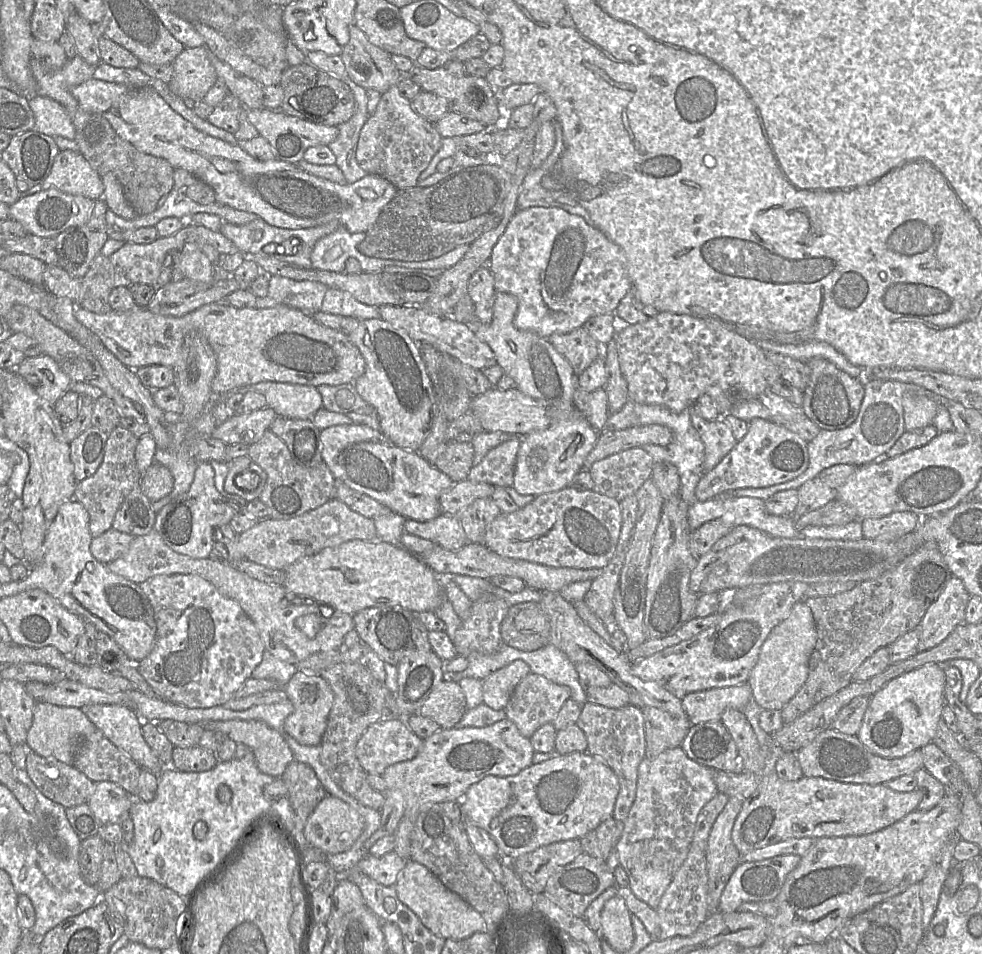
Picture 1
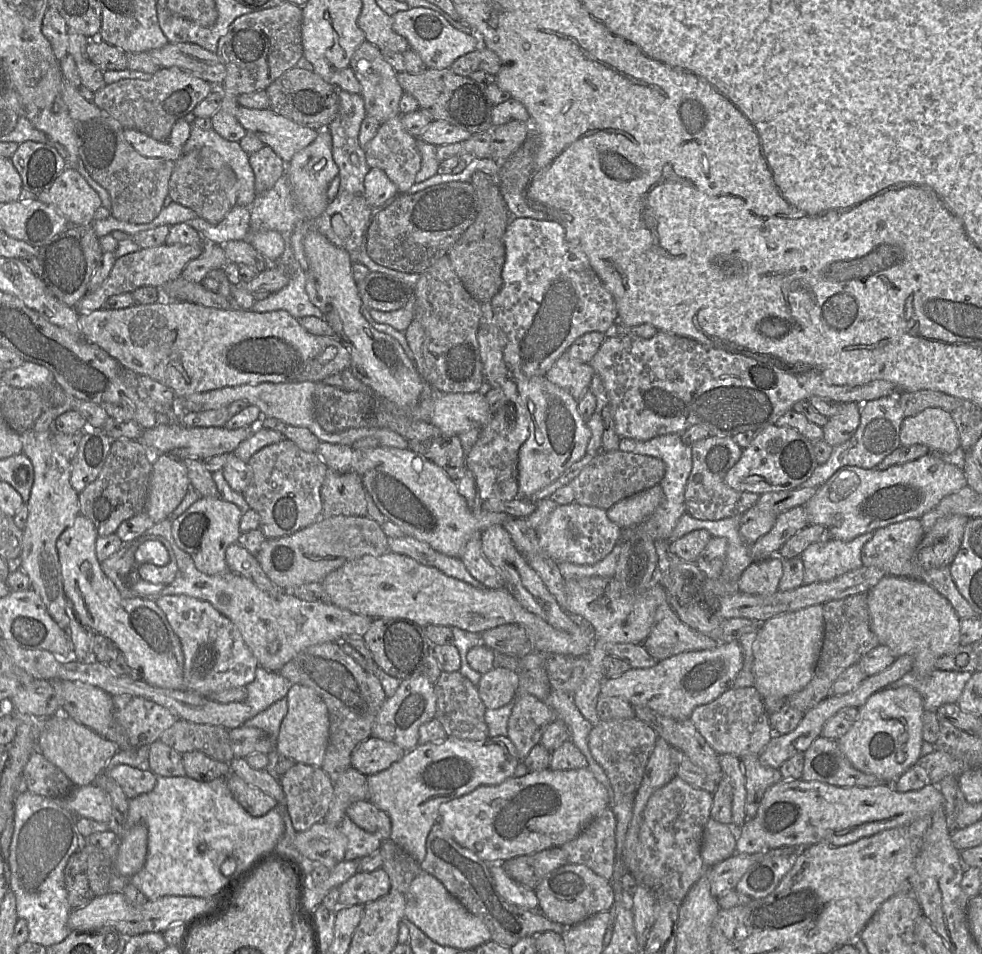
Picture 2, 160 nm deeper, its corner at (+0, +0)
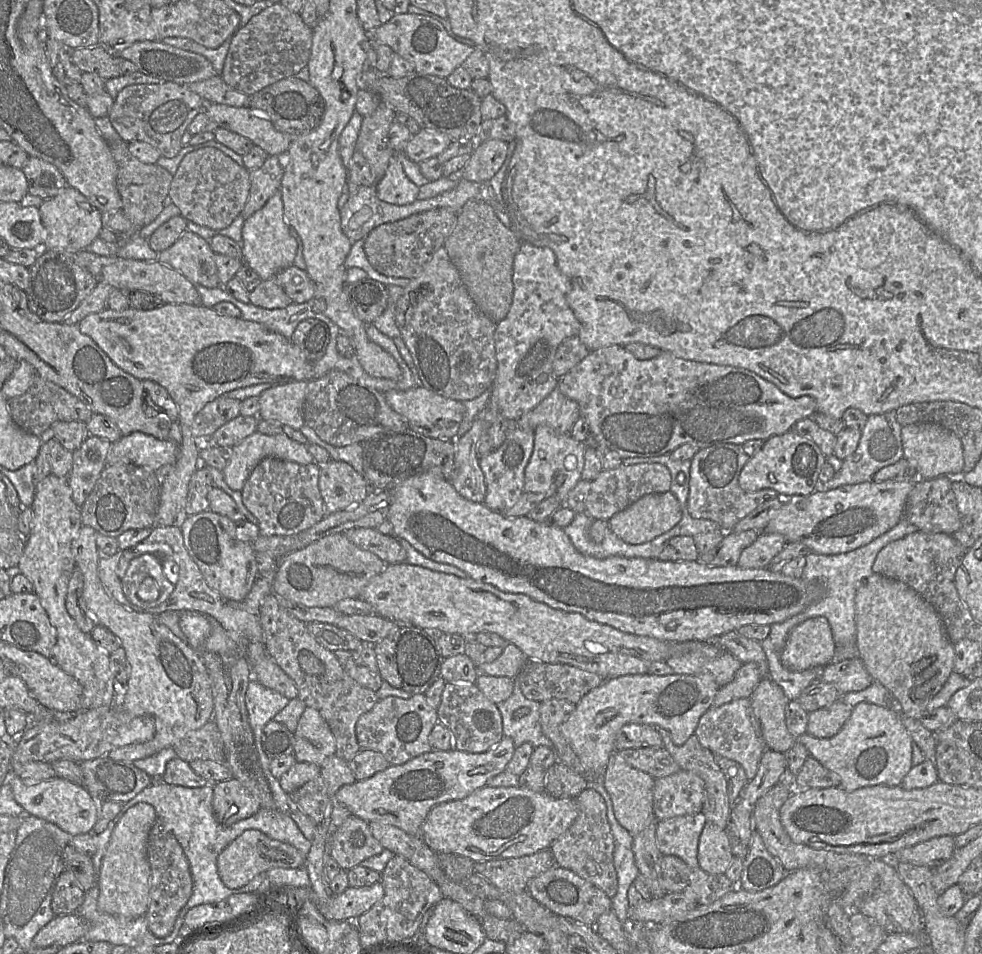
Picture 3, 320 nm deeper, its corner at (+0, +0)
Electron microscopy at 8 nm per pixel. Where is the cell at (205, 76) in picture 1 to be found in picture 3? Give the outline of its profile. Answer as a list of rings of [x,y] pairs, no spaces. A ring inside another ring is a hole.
[[[165,81],[159,84],[134,84],[123,88],[114,99],[108,118],[127,143],[142,141],[156,148],[166,158],[175,157],[182,148],[182,137],[193,118],[203,109],[205,101],[187,85]]]

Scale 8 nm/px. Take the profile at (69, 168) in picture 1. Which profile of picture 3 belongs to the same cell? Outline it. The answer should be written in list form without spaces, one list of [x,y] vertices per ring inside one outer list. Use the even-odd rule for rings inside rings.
[[[68,185],[53,198],[44,200],[39,211],[44,227],[41,249],[76,254],[87,250],[103,228],[102,212],[95,208],[78,190]]]

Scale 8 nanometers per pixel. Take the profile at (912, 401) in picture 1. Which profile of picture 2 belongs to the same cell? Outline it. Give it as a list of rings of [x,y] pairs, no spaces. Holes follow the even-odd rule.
[[[929,407],[905,417],[900,428],[900,444],[926,445],[935,454],[950,454],[960,447],[959,432],[952,416],[939,407]]]

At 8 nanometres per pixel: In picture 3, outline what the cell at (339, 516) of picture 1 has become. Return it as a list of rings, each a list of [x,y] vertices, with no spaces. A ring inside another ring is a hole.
[[[345,533],[332,534],[280,557],[273,591],[307,607],[334,607],[343,599],[360,598],[368,582],[388,565],[374,553],[356,546]]]

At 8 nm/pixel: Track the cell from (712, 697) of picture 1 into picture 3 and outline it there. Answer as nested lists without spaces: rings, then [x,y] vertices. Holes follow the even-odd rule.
[[[739,698],[719,707],[712,706],[701,716],[695,734],[701,745],[712,751],[714,755],[741,764],[749,780],[755,777],[760,759],[767,747],[750,698]]]

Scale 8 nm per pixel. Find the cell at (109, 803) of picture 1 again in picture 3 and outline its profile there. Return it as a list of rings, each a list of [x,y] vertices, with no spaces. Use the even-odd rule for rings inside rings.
[[[12,775],[7,782],[23,813],[51,822],[72,837],[92,832],[98,819],[98,805],[82,785],[59,777],[35,785],[26,785],[19,777]]]

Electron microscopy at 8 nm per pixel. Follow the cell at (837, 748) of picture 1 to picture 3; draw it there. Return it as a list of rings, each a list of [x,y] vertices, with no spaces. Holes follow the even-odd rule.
[[[809,756],[799,772],[793,778],[793,785],[797,789],[828,788],[839,786],[840,776],[823,766],[813,756]]]

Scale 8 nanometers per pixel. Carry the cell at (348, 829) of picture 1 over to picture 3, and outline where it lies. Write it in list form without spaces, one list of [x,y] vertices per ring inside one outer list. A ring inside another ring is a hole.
[[[252,829],[244,831],[219,854],[217,869],[224,885],[230,889],[237,889],[269,869],[304,866],[305,858],[294,846],[271,839],[263,832]]]

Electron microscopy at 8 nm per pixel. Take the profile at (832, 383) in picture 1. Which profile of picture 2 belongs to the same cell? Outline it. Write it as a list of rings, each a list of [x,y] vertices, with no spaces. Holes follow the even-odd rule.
[[[855,402],[841,403],[836,414],[823,426],[824,440],[832,447],[849,440],[860,423],[860,407]]]

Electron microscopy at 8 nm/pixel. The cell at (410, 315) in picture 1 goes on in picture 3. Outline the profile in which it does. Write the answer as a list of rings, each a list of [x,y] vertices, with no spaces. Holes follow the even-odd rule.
[[[508,420],[507,434],[503,444],[479,458],[486,483],[484,505],[495,511],[504,511],[520,499],[524,493],[525,468],[531,458],[533,448],[533,429],[523,429],[518,425],[518,420]]]

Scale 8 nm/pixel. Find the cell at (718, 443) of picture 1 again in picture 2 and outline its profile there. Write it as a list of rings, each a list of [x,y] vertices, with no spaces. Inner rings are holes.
[[[707,436],[691,447],[692,469],[685,489],[687,513],[701,520],[719,520],[742,515],[758,502],[759,494],[735,490],[725,482],[727,472],[742,455],[742,448],[731,437]]]

